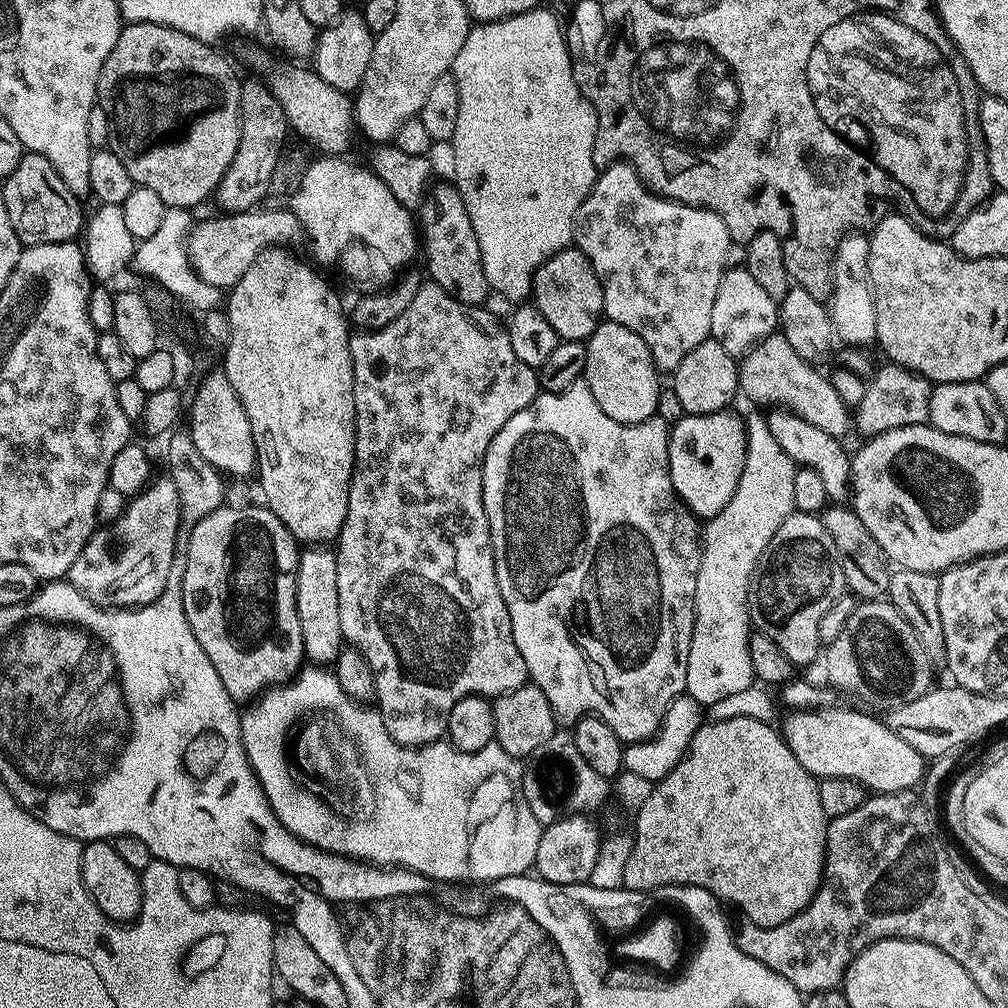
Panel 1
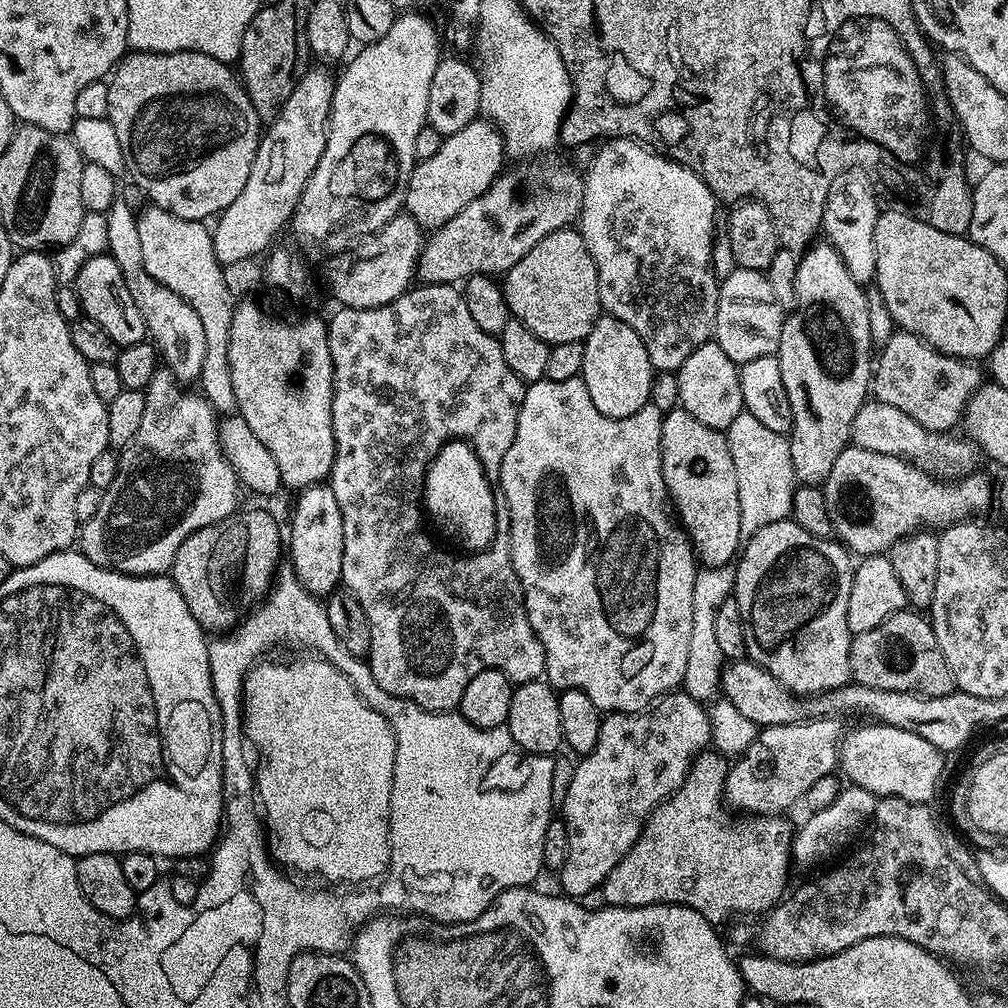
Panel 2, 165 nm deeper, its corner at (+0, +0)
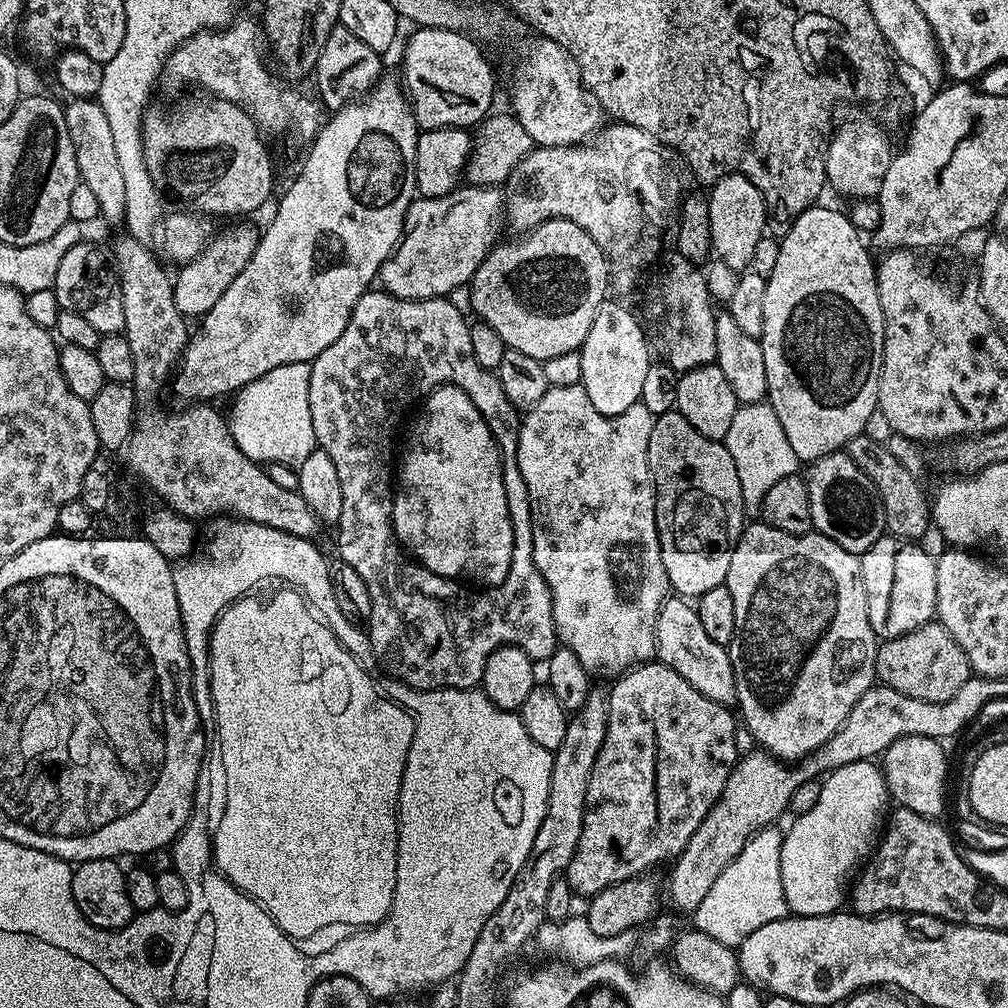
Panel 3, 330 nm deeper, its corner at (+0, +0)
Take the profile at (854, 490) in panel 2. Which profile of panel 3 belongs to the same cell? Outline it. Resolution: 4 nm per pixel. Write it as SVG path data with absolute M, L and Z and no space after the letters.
M847 451L831 452L807 465L808 501L810 518L815 531L838 542L842 550L862 554L885 535L884 507L874 482L856 463Z

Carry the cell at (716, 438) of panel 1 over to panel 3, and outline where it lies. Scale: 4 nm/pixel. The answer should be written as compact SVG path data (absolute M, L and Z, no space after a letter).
M673 410L653 419L648 461L656 484L656 529L666 578L677 597L699 598L724 583L732 548L746 527L734 458L724 443L698 434L680 412Z

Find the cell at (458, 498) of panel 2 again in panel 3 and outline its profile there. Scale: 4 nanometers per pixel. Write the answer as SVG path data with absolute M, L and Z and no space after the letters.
M444 384L423 397L424 409L408 432L404 453L398 456L398 479L392 498L392 528L396 539L424 568L439 576L469 576L480 586L499 586L506 578L514 550L514 530L506 506L502 458L486 418L458 386Z

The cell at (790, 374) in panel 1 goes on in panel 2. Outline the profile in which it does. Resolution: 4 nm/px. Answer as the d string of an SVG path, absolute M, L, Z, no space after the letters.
M872 398L860 407L858 414L854 414L850 440L858 448L911 460L913 464L933 470L937 477L959 478L977 467L978 449L971 440L955 440L954 437L952 434L926 430L926 426L918 426L910 414L902 414L902 410L895 406L886 406L886 402Z

